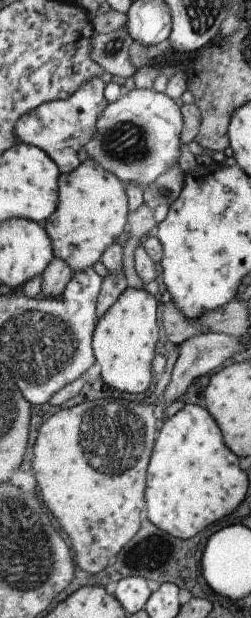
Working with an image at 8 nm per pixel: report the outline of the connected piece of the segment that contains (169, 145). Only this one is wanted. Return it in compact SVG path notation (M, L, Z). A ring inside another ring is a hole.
M133 88L105 106L93 133L82 140L87 158L94 159L123 185L133 182L143 189L177 163L183 149L180 145L182 135L182 115L171 98L150 89Z

